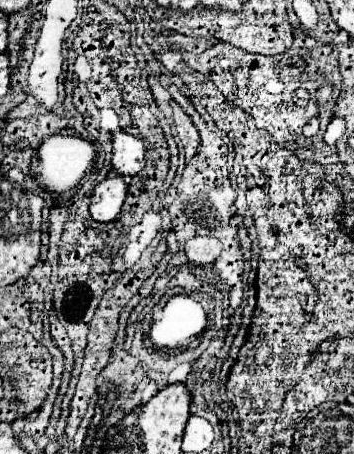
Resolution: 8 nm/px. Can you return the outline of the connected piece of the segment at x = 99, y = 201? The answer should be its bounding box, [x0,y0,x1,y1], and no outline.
[89,174,127,224]

